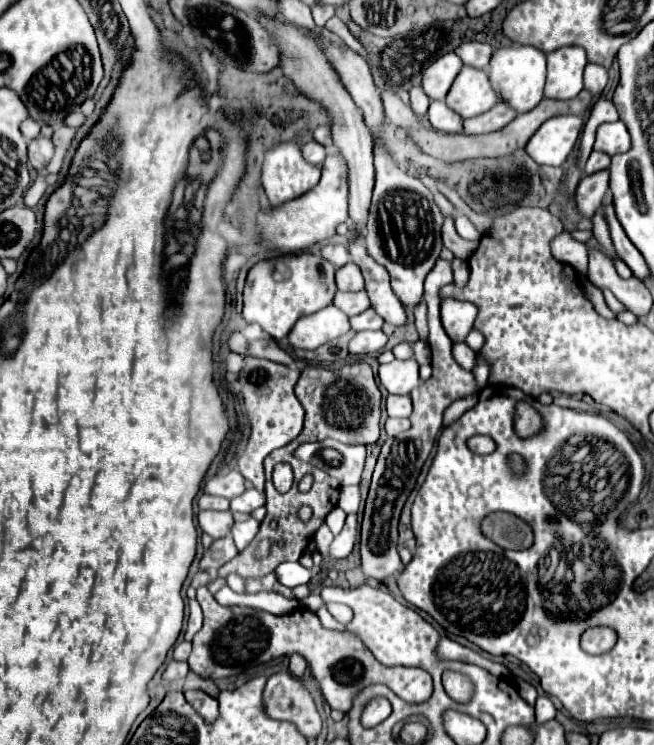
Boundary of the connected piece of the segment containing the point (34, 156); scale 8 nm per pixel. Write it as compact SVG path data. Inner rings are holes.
M37 136L35 140L29 142L27 146L27 152L29 152L29 162L35 170L43 170L49 160L53 158L53 144L49 138L45 136Z

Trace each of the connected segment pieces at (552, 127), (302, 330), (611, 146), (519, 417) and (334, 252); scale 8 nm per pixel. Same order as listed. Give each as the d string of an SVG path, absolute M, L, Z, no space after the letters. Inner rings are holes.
M555 116L535 132L525 152L541 166L563 166L565 158L575 148L581 128L583 120L579 116Z
M331 304L315 314L303 316L293 326L287 340L293 348L315 350L315 348L323 346L325 342L343 336L345 332L349 332L349 328L351 328L349 318L343 316L343 312L339 312L339 308L335 308Z
M601 124L597 128L597 140L593 144L593 150L597 152L605 152L609 156L615 156L615 154L623 154L623 152L629 152L631 150L631 138L629 138L629 132L625 128L625 124Z
M521 402L517 406L517 412L515 412L515 430L519 436L531 436L535 432L539 432L543 428L543 420L541 416L525 402Z
M341 244L323 246L323 248L321 248L321 256L323 256L325 260L329 260L329 262L331 262L333 266L337 266L337 268L341 268L343 264L349 262L349 252L347 252L347 248L341 246Z

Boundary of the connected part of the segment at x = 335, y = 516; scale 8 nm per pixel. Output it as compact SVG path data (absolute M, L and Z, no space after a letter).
M333 508L325 520L325 524L329 526L329 530L333 534L337 534L341 528L343 528L343 522L345 522L345 512L341 508Z

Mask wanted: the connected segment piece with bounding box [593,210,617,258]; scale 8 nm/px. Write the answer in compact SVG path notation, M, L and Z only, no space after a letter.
M597 210L595 216L593 216L593 234L595 234L595 240L601 244L601 248L611 256L611 258L617 258L615 250L613 250L613 244L611 244L611 238L609 238L609 224L605 220L605 214L603 210Z

